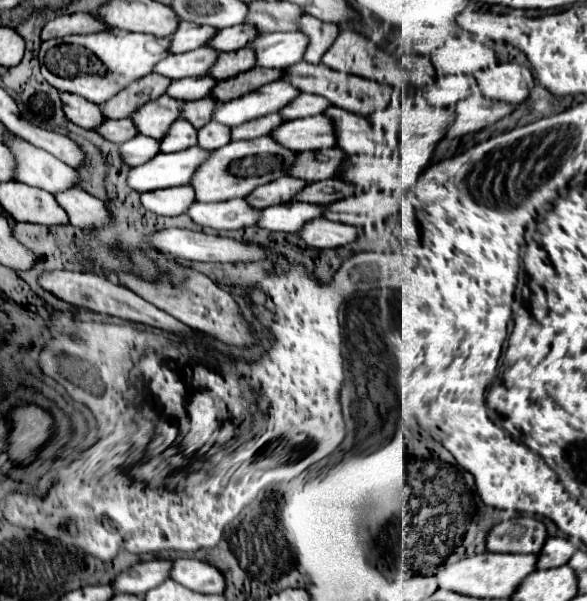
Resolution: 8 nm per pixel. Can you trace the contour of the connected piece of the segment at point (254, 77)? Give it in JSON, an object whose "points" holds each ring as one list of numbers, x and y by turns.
{"points":[[254,67,254,69,248,69,246,73,240,73,236,77,232,77,232,79,218,81,212,87,210,97,216,99,216,101,236,99,236,97,240,97,244,93,250,93,250,91,258,89,260,85,278,81,280,75,282,75,282,71,278,71,278,69,260,69,260,67]]}

